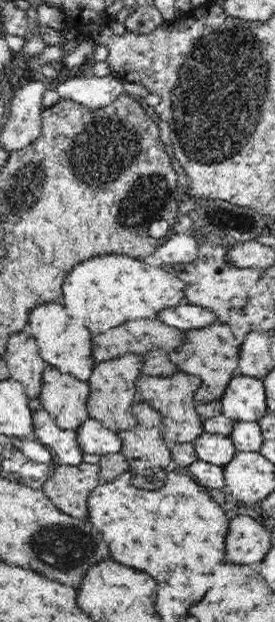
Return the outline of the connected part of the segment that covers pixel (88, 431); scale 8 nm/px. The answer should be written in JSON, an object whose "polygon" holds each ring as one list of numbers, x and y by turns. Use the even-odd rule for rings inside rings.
{"polygon":[[87,418,77,428,77,441,83,453,102,455,121,453,122,442,118,433,98,420]]}

